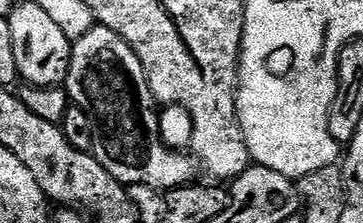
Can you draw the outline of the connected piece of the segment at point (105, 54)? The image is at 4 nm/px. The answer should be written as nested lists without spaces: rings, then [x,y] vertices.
[[[96,25],[85,33],[85,37],[74,40],[71,45],[71,64],[65,84],[67,95],[74,106],[85,109],[97,124],[97,158],[113,177],[124,185],[140,183],[166,193],[174,187],[185,187],[196,182],[197,163],[190,154],[163,143],[159,128],[160,104],[155,102],[153,93],[147,88],[145,69],[137,53],[113,29]]]

